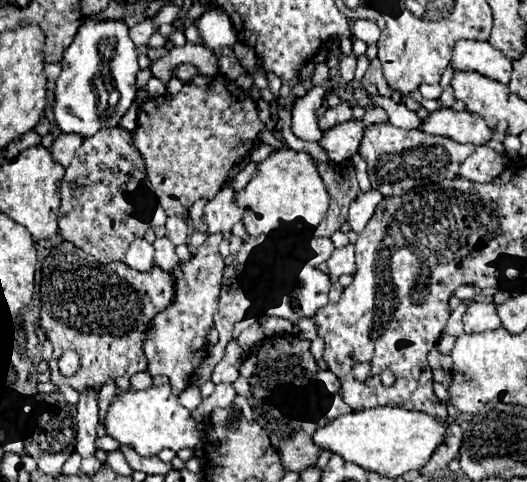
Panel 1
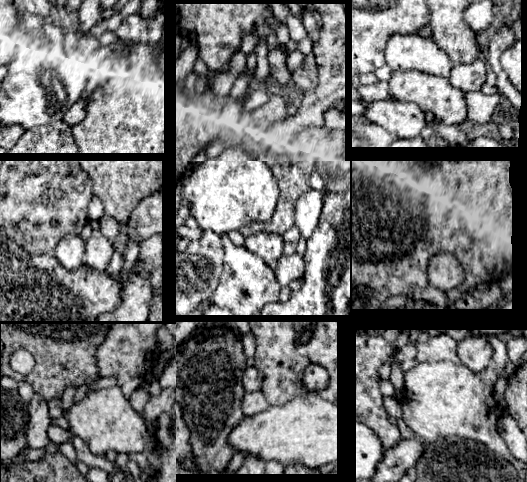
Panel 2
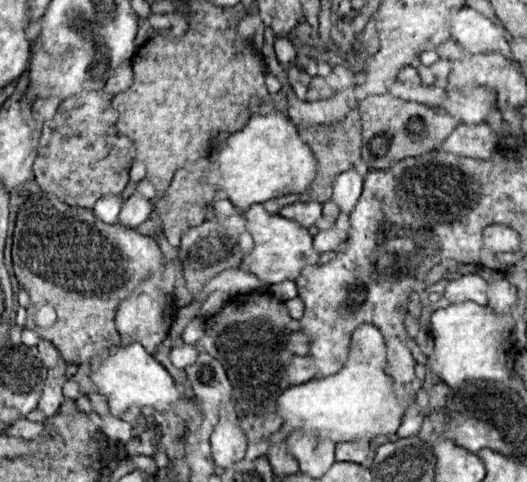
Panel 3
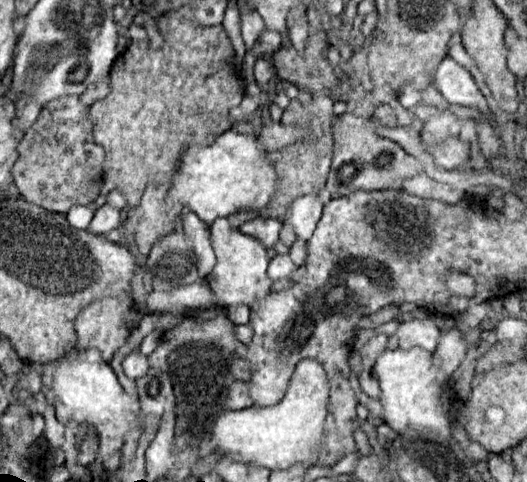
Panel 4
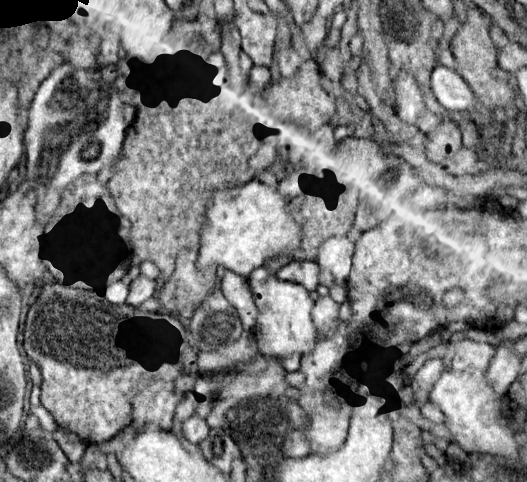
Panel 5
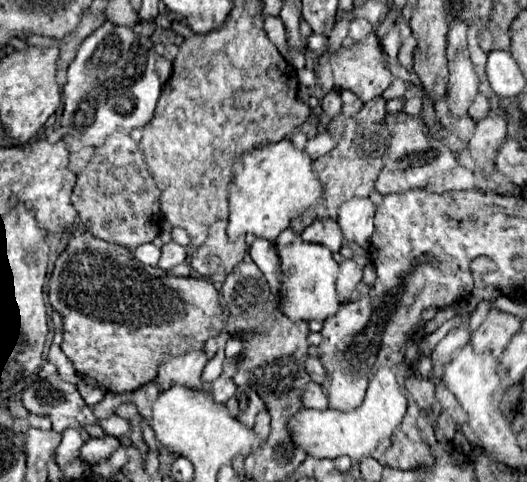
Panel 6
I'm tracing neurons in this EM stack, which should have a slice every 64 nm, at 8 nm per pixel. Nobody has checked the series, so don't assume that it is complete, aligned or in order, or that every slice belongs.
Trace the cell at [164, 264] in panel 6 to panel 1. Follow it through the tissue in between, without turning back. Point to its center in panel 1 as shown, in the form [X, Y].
[166, 257]

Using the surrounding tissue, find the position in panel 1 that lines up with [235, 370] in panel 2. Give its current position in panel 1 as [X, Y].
[305, 375]

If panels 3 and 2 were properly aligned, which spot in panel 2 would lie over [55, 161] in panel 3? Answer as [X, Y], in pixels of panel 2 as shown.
[14, 200]

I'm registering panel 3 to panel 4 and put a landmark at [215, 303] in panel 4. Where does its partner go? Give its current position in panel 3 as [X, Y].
[256, 284]

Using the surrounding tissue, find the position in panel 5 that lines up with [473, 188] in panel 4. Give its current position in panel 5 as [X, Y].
[484, 190]

